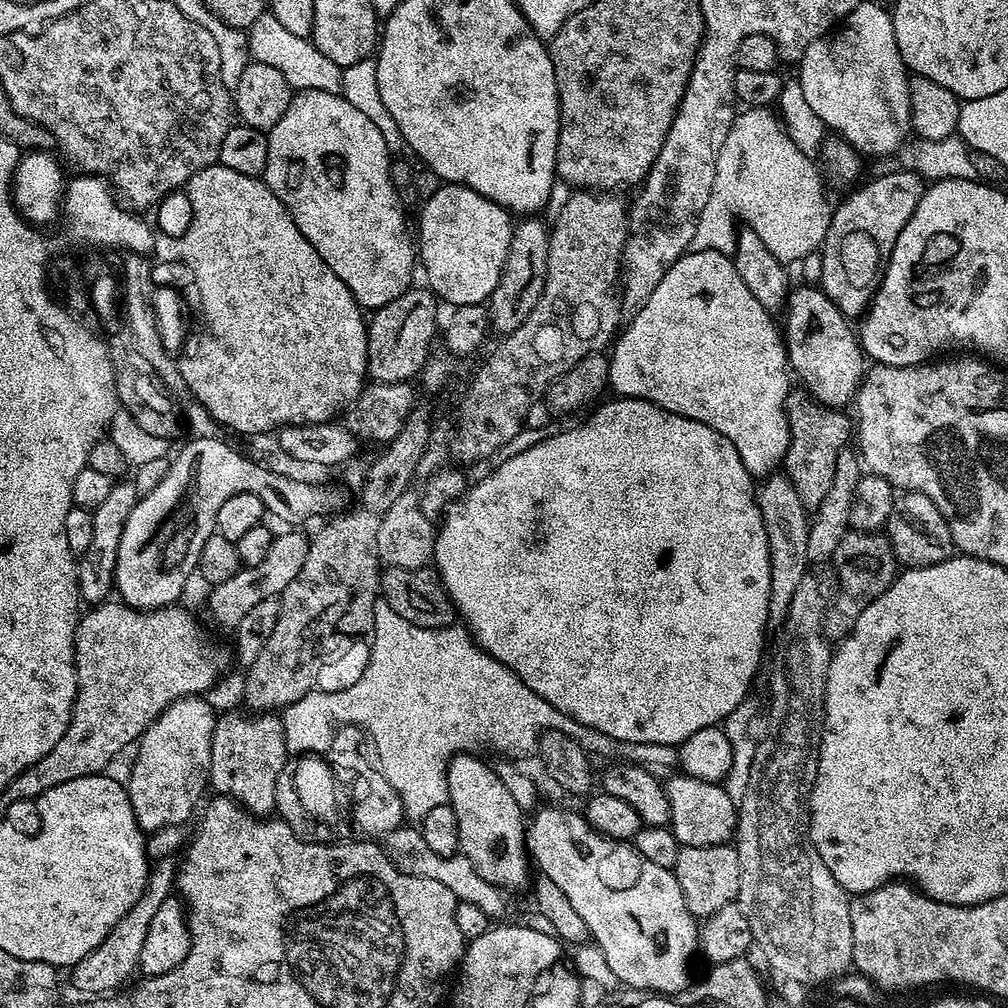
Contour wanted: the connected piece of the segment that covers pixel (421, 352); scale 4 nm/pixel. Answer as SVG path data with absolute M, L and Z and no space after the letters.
M409 287L394 302L375 309L371 313L368 325L368 376L378 384L408 382L423 373L425 364L430 359L428 347L432 339L437 339L436 304L438 300L427 287Z

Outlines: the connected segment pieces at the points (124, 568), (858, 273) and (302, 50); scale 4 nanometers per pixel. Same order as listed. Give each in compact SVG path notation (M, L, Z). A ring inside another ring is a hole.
M220 436L198 437L189 441L176 457L171 457L166 478L162 478L162 482L158 482L154 490L143 493L134 510L130 510L130 518L126 518L126 530L122 530L122 542L118 542L114 592L123 603L132 608L167 608L179 601L176 599L183 594L184 583L199 569L202 546L206 546L206 538L214 535L218 509L222 507L222 502L234 498L234 494L258 494L258 498L262 498L264 503L265 513L269 517L277 516L284 526L300 526L303 520L308 520L311 516L328 518L349 507L347 494L342 489L335 488L335 483L311 484L294 481L284 474L276 473L267 463L255 464L231 448Z
M905 170L905 172L888 172L869 184L861 183L857 192L852 192L839 205L835 205L832 221L826 230L826 238L819 249L820 256L820 281L819 287L842 310L842 314L849 318L863 317L867 312L872 299L880 288L884 272L888 268L888 260L892 257L894 246L898 242L898 234L910 222L910 218L916 209L916 203L922 198L926 187L926 181L917 172Z
M271 14L260 16L253 25L247 28L249 57L252 60L263 62L265 66L274 66L279 70L282 78L293 90L326 90L327 92L340 92L340 69L322 50L312 45L309 37L299 37L297 34L290 34L285 26Z

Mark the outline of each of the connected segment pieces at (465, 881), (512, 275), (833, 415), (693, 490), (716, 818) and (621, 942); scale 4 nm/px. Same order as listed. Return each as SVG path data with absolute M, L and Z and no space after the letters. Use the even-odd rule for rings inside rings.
M401 826L393 832L389 832L384 842L384 848L394 864L403 873L410 874L411 877L431 878L436 882L441 882L455 894L457 901L468 901L476 906L482 906L482 910L485 910L490 918L496 918L505 910L507 895L503 889L482 878L474 868L473 863L464 855L434 854L434 850L430 850L430 846L422 838L417 827Z
M524 218L512 229L510 250L506 256L504 269L498 278L498 286L486 301L488 319L493 333L507 334L518 330L526 318L530 318L530 310L538 306L538 298L542 298L542 290L546 286L548 273L548 251L550 250L550 228L540 218Z
M807 390L799 391L789 391L784 407L790 430L786 475L794 482L794 490L798 490L798 498L802 498L805 508L815 510L834 483L838 454L842 454L842 450L849 447L848 436L850 440L854 424L847 411L820 404Z
M629 396L611 399L597 403L587 413L589 416L581 424L574 425L569 432L556 432L553 436L548 436L545 440L540 440L537 444L532 444L529 448L506 457L489 476L482 477L473 488L471 485L459 500L449 504L442 516L444 525L441 528L439 525L435 529L436 545L432 548L432 560L441 582L444 583L444 588L448 591L448 596L452 599L452 605L456 608L459 619L472 633L473 640L479 644L483 652L489 652L498 662L514 670L518 678L522 678L522 682L526 682L526 686L530 686L530 690L538 694L538 698L546 698L546 702L550 702L550 706L554 706L562 714L615 740L625 740L635 744L679 746L686 742L686 738L690 738L690 734L698 734L698 730L715 728L721 722L727 721L735 713L736 707L749 695L748 687L751 686L752 679L760 668L760 655L764 652L764 632L766 633L768 628L770 606L770 550L766 538L766 526L762 526L762 514L756 501L758 488L754 483L754 477L746 470L746 466L742 466L742 458L738 450L734 450L734 442L730 442L730 438L722 438L718 430L702 422L694 422L694 418L686 418L682 414L662 410L658 405L651 404L649 400L639 400Z
M678 772L664 785L671 810L669 825L681 847L720 845L729 843L735 837L739 809L721 783L706 782Z
M544 808L532 816L533 820L531 817L526 828L527 848L530 851L531 859L534 861L535 867L537 864L541 868L539 871L542 875L550 878L550 882L555 882L562 890L562 894L566 894L566 898L570 898L574 910L578 910L578 914L582 917L582 922L586 922L589 937L599 945L602 954L605 955L606 963L616 975L617 981L621 985L629 984L632 988L648 988L644 990L652 994L679 994L683 992L690 983L688 963L691 962L692 955L697 955L698 952L698 920L697 917L690 914L690 910L686 906L686 898L682 898L682 886L678 886L675 871L671 868L657 866L654 862L649 862L647 858L642 858L642 854L638 854L635 843L626 840L611 840L598 834L598 830L591 828L579 811L571 812L568 808Z

